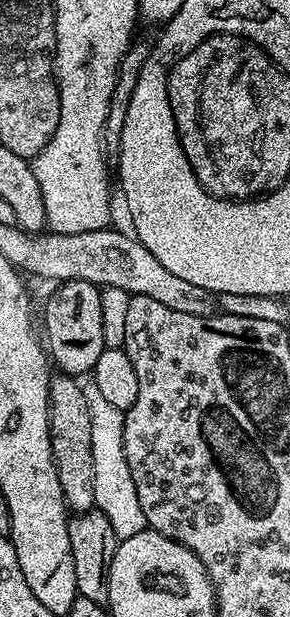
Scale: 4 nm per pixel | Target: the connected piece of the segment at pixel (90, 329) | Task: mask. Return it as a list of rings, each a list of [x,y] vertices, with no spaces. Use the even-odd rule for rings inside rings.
[[[64,280],[57,285],[58,288],[50,296],[46,304],[46,332],[44,328],[44,340],[48,345],[48,356],[53,367],[59,373],[75,378],[82,378],[82,375],[93,373],[100,354],[106,349],[104,342],[104,318],[100,311],[102,294],[99,285],[83,280]]]

